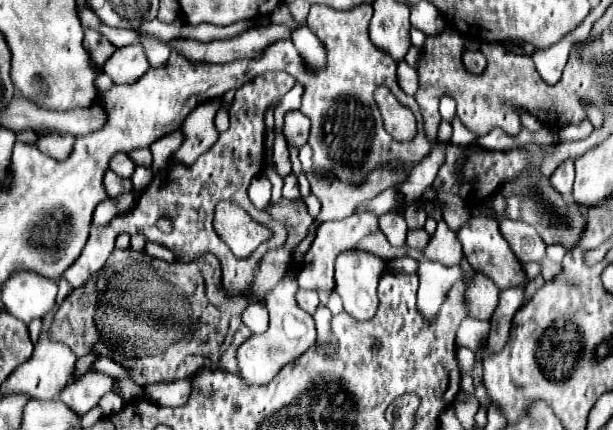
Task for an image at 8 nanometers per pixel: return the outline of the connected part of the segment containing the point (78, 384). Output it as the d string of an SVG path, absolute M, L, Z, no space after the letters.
M88 370L82 376L72 378L72 382L62 390L60 400L66 402L74 412L78 414L86 414L88 410L92 410L98 400L116 390L116 378L104 374L104 372L96 372L96 370Z

